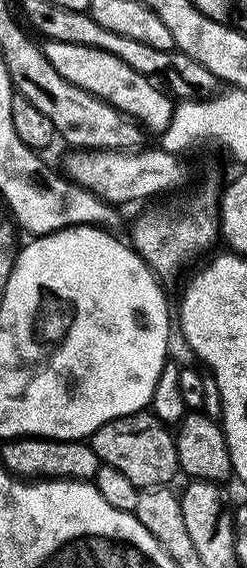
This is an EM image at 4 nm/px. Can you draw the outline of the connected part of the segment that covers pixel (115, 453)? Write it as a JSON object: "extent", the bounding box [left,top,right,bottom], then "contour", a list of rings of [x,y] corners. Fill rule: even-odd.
{"extent":[89,411,181,491],"contour":[[[150,411],[125,415],[105,423],[96,433],[91,434],[89,443],[102,464],[117,467],[117,471],[121,471],[121,475],[126,475],[141,491],[170,486],[171,480],[177,475],[180,476],[181,470],[177,459],[175,433],[164,425],[163,420]]]}

